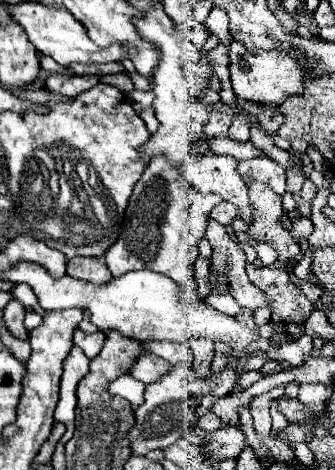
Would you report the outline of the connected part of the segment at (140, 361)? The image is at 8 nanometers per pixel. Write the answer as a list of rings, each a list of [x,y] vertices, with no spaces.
[[[143,352],[143,354],[135,360],[135,364],[133,364],[133,368],[131,368],[131,374],[133,374],[137,380],[141,380],[143,384],[149,384],[149,382],[155,382],[155,380],[159,380],[161,376],[165,376],[165,372],[169,372],[169,370],[171,370],[171,364],[169,364],[167,360],[155,356],[155,354],[151,354],[151,352]]]

